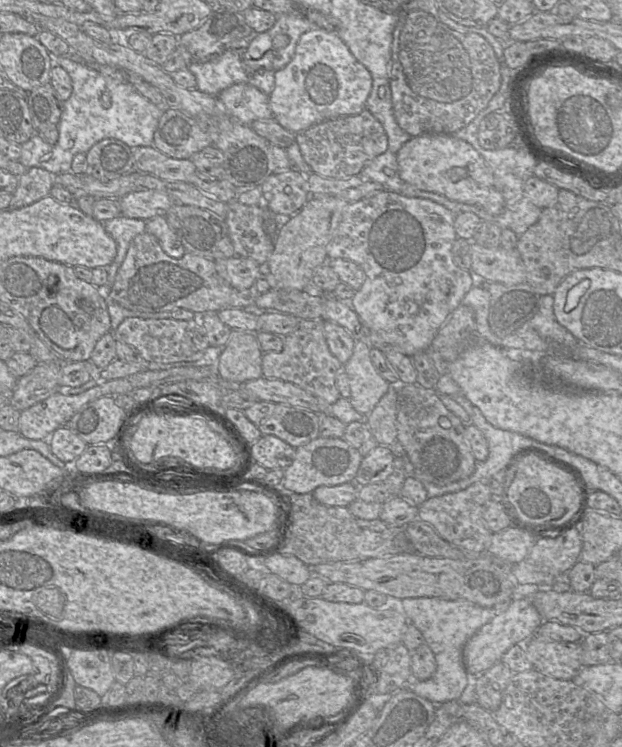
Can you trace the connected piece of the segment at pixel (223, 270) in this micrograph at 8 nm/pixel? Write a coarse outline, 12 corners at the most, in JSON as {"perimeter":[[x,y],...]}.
{"perimeter":[[248,257],[214,260],[237,290],[254,289],[260,265]]}

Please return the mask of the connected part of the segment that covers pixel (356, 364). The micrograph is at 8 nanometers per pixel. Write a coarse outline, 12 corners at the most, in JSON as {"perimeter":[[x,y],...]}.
{"perimeter":[[366,340],[343,365],[349,401],[363,415],[391,385],[374,367]]}

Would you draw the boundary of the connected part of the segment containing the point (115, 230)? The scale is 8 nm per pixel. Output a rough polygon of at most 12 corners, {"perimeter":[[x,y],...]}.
{"perimeter":[[118,216],[103,223],[117,254],[107,267],[113,284],[130,242],[145,232],[143,219]]}

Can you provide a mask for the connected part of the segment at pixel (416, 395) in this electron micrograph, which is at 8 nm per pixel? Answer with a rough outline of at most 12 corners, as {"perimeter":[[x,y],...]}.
{"perimeter":[[398,384],[397,439],[413,477],[468,478],[464,423],[436,390]]}

